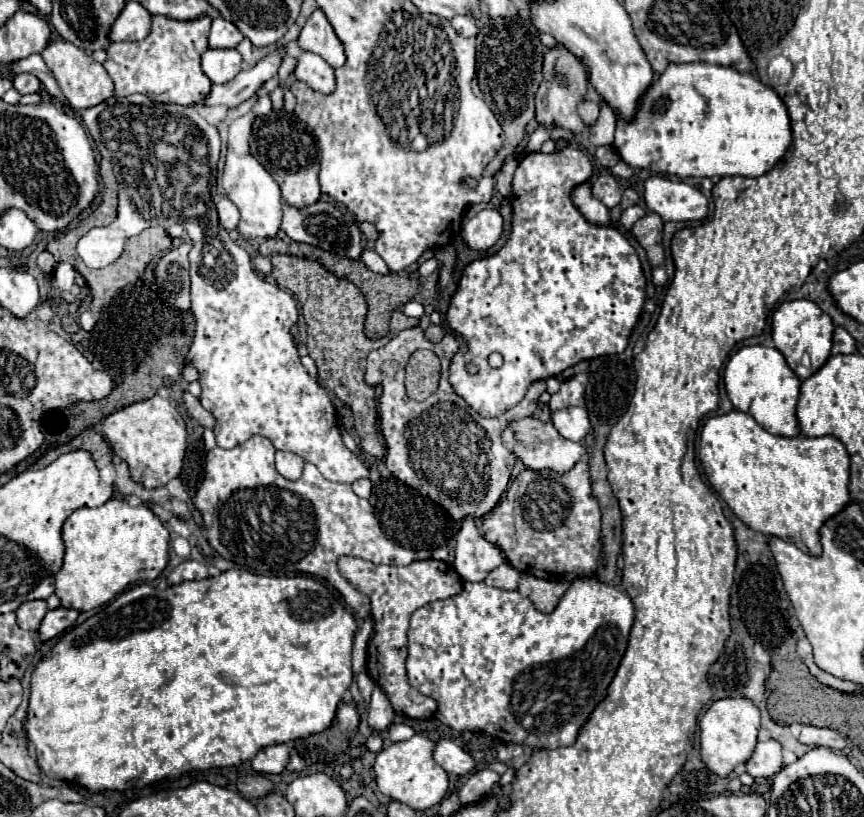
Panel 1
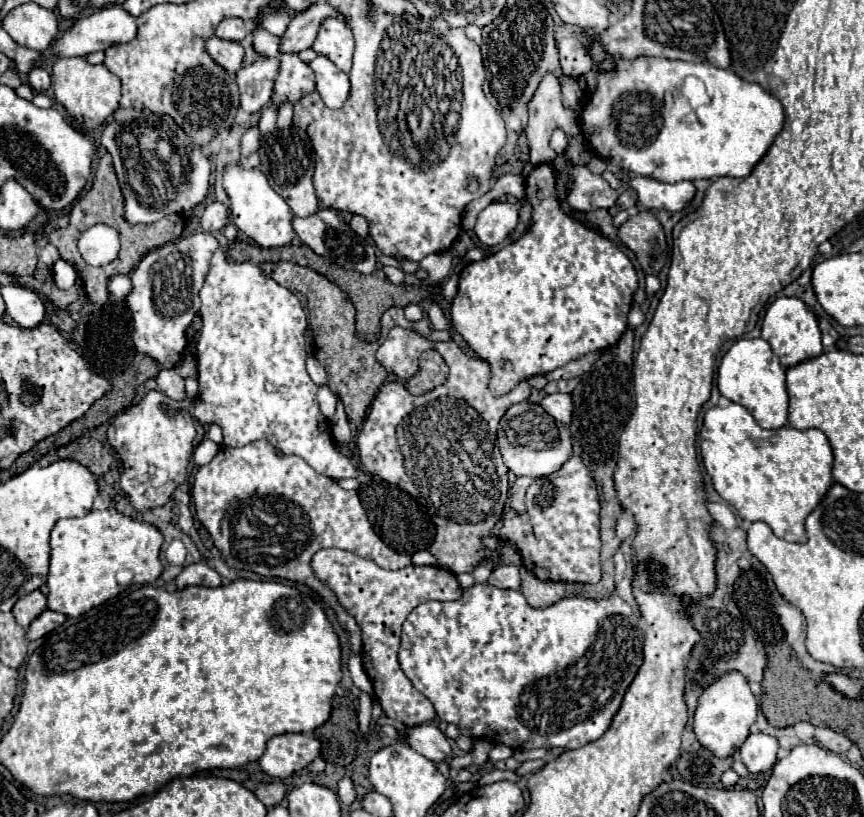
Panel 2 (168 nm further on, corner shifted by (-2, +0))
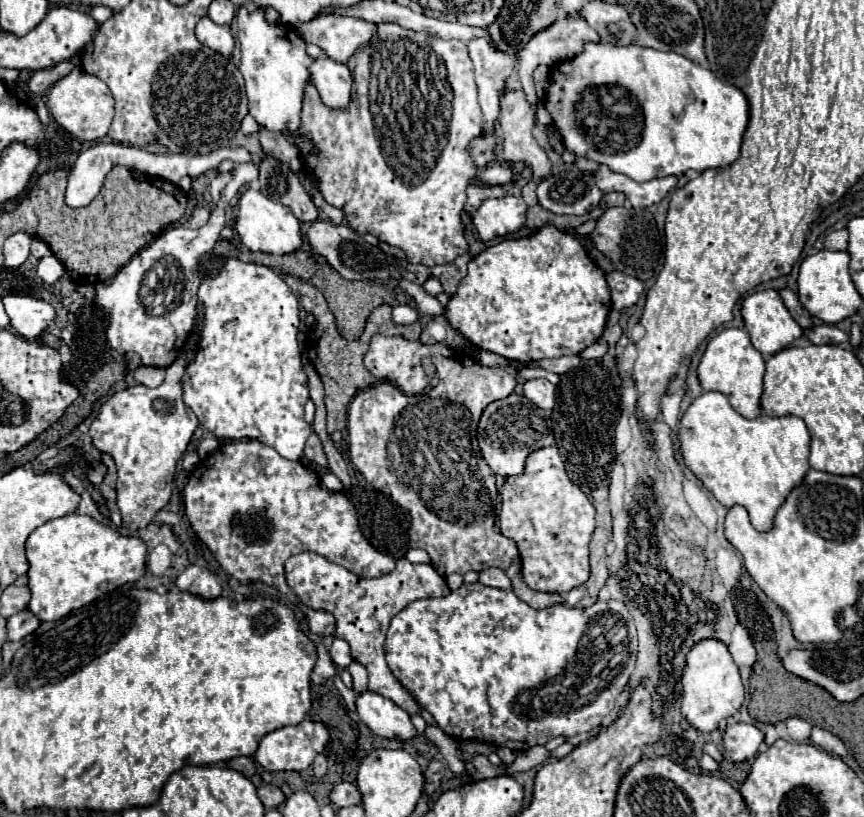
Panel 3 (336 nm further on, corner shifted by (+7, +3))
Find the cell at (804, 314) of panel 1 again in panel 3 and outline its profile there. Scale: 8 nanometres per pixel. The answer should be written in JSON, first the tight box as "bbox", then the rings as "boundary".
{"bbox":[742,289,804,355],"boundary":[[[766,289],[766,291],[758,291],[748,295],[742,301],[742,317],[744,317],[744,325],[750,333],[750,341],[752,345],[762,353],[762,355],[772,355],[778,353],[780,349],[786,349],[790,345],[794,345],[796,339],[800,339],[804,335],[802,327],[792,319],[792,315],[788,313],[782,297],[778,291],[774,289]]]}

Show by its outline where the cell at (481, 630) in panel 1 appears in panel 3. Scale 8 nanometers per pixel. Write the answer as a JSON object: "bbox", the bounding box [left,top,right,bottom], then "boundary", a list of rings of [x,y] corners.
{"bbox":[386,583,636,747],"boundary":[[[464,583],[460,589],[452,591],[446,597],[434,597],[434,599],[418,599],[410,605],[406,605],[390,623],[388,637],[386,637],[386,663],[396,675],[396,679],[414,695],[414,699],[436,719],[438,727],[454,737],[454,739],[474,739],[474,741],[490,741],[496,747],[504,747],[504,741],[516,741],[524,747],[534,745],[546,745],[554,737],[574,737],[580,733],[588,733],[602,725],[606,717],[612,715],[616,697],[622,693],[622,689],[628,685],[630,675],[634,671],[636,661],[636,627],[632,621],[632,615],[628,613],[626,605],[622,601],[610,599],[610,601],[596,601],[592,607],[576,609],[566,607],[562,603],[546,607],[546,609],[532,609],[524,605],[512,589],[496,589],[496,587],[484,587],[480,583]]]}

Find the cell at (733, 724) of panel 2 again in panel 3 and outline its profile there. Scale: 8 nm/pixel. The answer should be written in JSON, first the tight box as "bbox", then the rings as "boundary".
{"bbox":[682,641,744,733],"boundary":[[[702,641],[688,653],[686,669],[682,675],[682,717],[698,731],[712,733],[720,729],[724,719],[734,717],[744,703],[744,687],[738,667],[726,645],[720,641]]]}

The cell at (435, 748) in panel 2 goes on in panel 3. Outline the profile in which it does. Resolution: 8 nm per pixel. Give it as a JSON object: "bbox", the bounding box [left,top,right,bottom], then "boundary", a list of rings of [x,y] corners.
{"bbox":[356,691,418,741],"boundary":[[[372,691],[358,695],[356,713],[362,719],[362,723],[366,723],[370,731],[378,737],[412,741],[418,735],[410,715],[404,709]]]}

